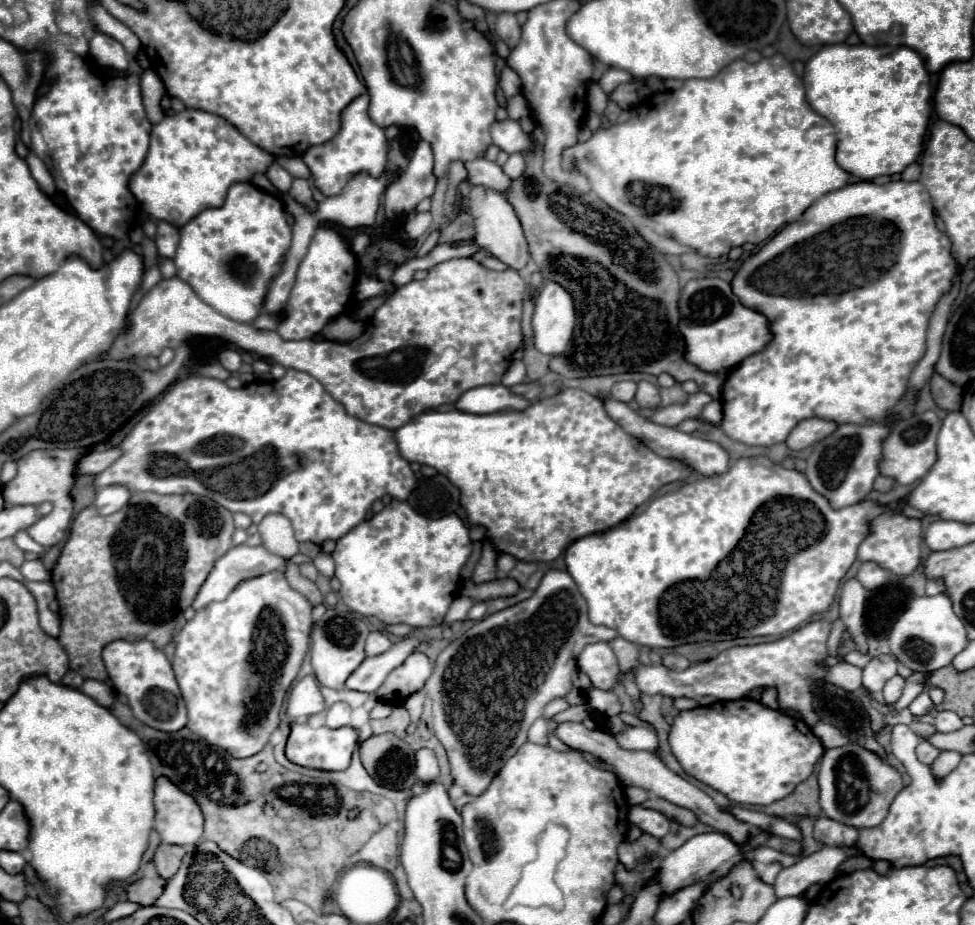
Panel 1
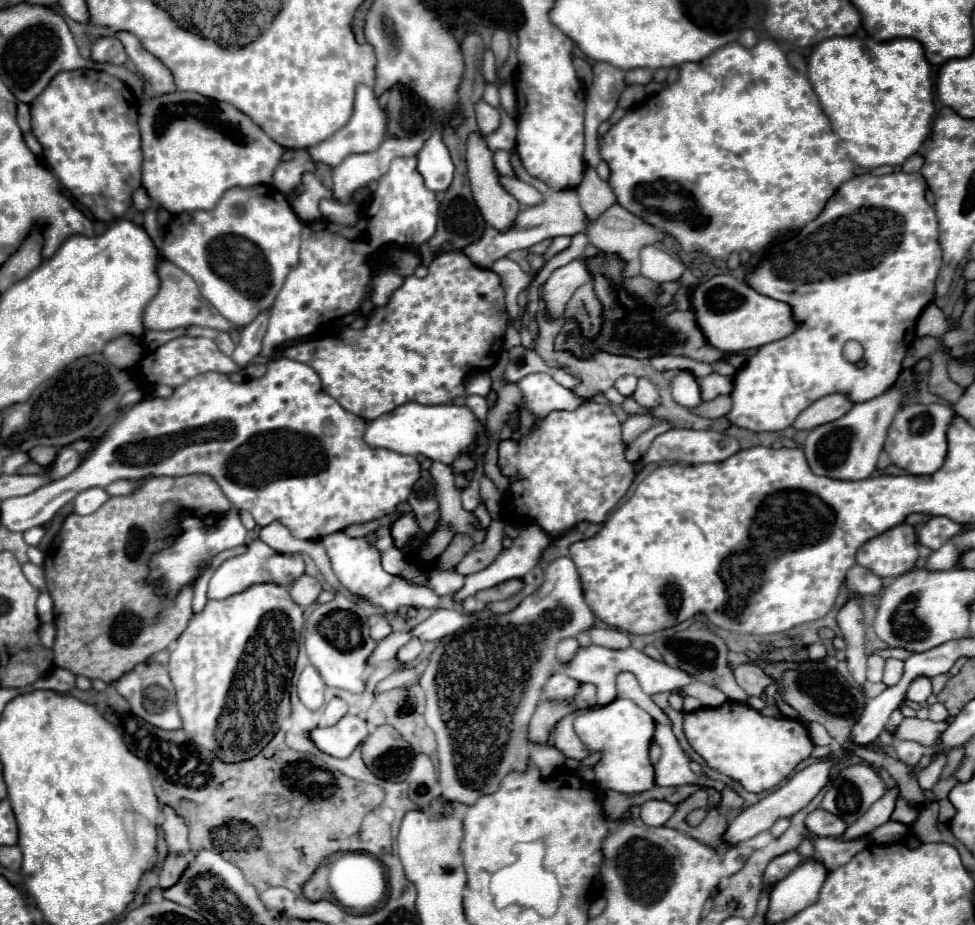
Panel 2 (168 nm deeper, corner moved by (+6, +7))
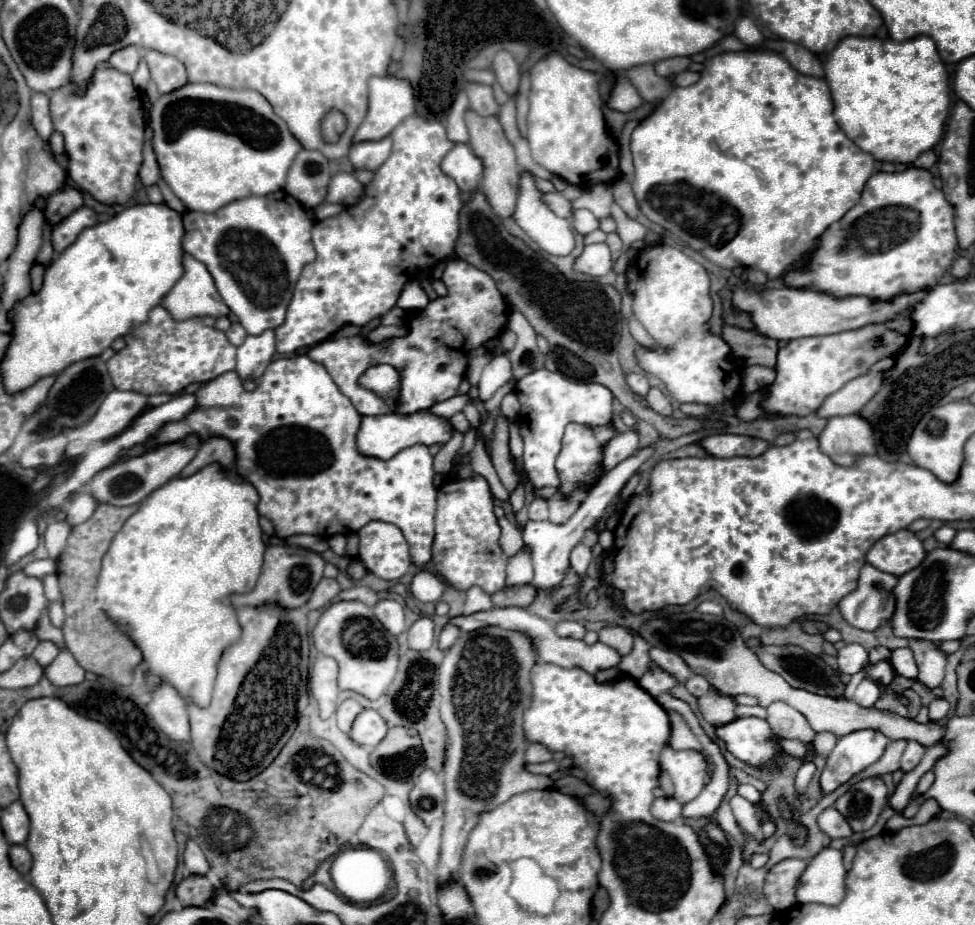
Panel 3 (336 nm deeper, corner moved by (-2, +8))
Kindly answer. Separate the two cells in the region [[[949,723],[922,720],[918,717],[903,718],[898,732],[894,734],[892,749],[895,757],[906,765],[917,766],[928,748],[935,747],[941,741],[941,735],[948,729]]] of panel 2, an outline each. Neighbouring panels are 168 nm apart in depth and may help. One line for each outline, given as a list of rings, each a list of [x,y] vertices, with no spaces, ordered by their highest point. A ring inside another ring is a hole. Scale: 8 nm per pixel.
[[[918,717],[903,718],[898,732],[894,734],[894,740],[917,741],[927,748],[932,748],[940,743],[941,735],[948,729],[948,725],[946,720],[935,722]]]
[[[896,740],[893,742],[892,749],[895,757],[906,763],[906,765],[917,766],[924,755],[928,754],[928,748],[917,741]]]

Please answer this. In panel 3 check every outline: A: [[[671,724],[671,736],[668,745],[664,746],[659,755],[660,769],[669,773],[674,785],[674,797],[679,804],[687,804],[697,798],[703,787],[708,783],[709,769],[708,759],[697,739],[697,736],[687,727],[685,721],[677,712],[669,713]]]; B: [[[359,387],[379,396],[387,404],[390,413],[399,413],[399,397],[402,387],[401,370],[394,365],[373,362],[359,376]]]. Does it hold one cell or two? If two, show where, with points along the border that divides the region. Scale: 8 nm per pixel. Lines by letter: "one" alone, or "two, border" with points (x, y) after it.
A: two, border (668, 745), (678, 750), (697, 748), (703, 753)
B: one

